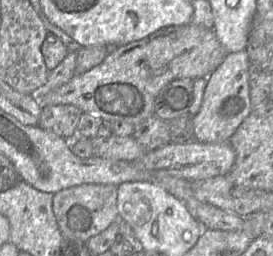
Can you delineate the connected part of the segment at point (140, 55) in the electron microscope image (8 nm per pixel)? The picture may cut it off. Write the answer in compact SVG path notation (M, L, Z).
M190 22L185 25L163 27L155 33L126 45L112 47L106 58L97 66L83 74L75 74L67 83L38 99L42 105L71 104L82 110L100 117L103 120L127 121L141 123L153 115L154 103L164 86L175 79L207 78L224 61L226 49L216 37L214 29L209 29Z

